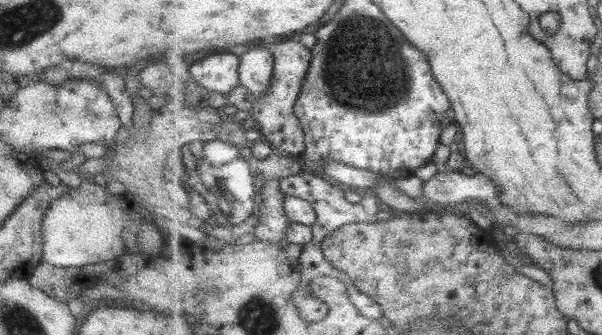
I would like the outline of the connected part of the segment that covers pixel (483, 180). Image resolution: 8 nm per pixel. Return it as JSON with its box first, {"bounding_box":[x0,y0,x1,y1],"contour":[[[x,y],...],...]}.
{"bounding_box":[423,169,499,205],"contour":[[[438,169],[436,174],[425,182],[423,193],[429,201],[441,205],[465,203],[467,199],[499,199],[499,189],[491,177],[478,172],[468,176],[467,171]]]}

